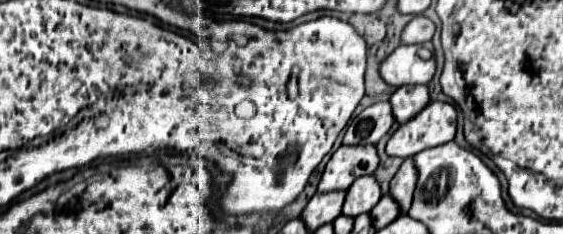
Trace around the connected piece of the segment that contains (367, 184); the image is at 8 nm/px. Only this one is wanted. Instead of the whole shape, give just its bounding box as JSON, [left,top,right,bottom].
[343,175,381,217]

